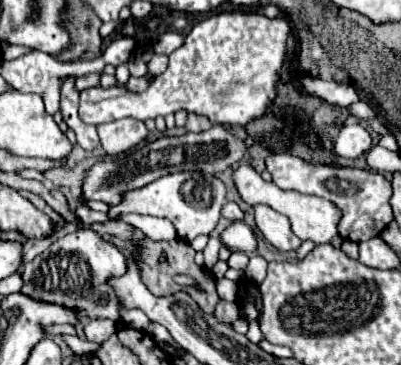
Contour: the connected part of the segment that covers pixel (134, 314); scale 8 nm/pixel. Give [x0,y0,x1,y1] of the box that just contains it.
[122,309,150,331]

